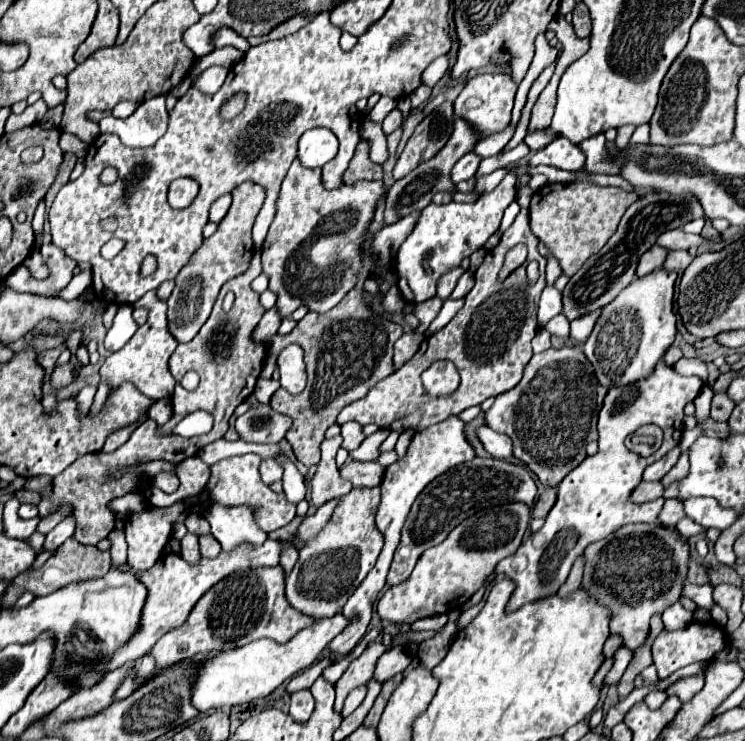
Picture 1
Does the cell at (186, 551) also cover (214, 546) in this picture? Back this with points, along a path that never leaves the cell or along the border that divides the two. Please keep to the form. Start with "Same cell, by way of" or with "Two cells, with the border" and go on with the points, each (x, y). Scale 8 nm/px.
Two cells, with the border (199, 537), (198, 539), (201, 557)

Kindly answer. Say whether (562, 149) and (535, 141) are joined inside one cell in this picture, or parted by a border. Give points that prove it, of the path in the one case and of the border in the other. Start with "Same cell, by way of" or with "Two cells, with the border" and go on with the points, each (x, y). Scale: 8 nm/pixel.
Two cells, with the border (531, 153), (536, 153), (536, 151), (544, 149), (544, 147), (547, 147), (550, 143), (552, 143), (554, 139), (557, 139), (559, 136)

